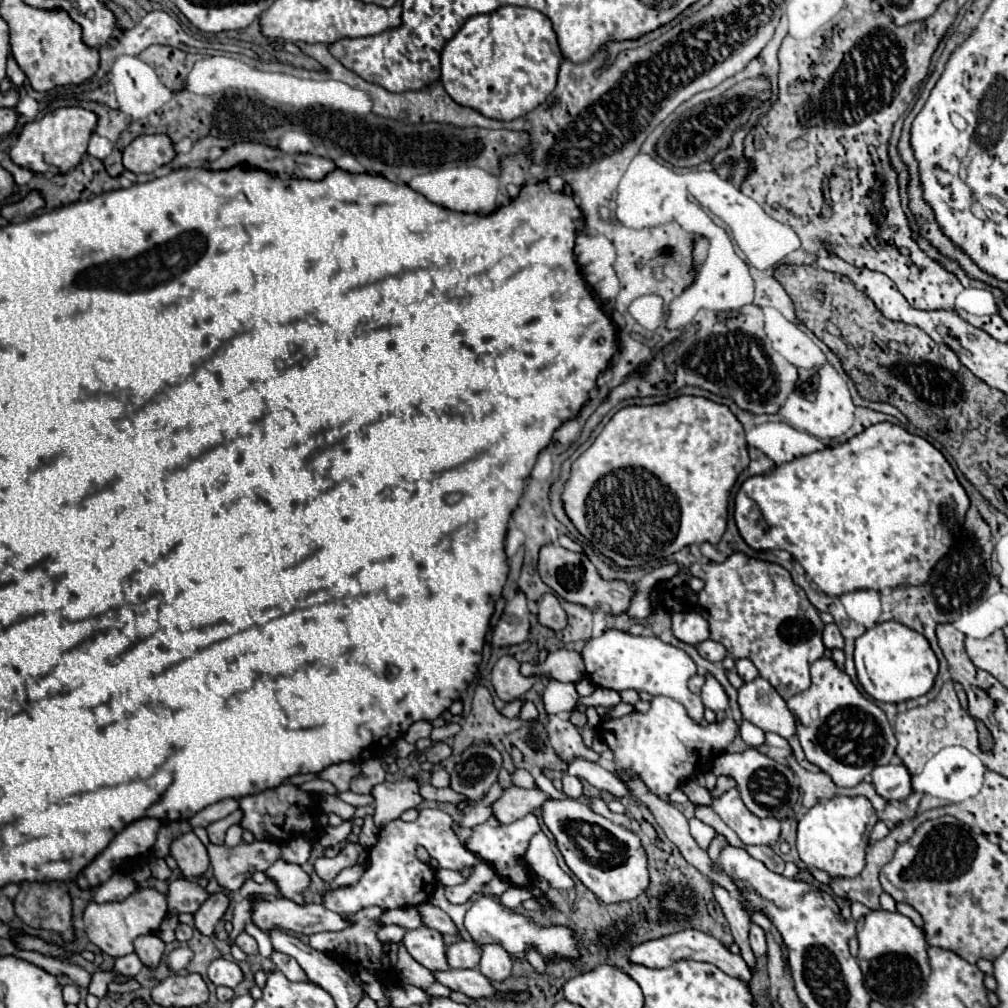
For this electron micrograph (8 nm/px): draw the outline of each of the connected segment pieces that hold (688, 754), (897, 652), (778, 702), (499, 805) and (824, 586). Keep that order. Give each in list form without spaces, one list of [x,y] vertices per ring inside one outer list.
[[[654,697],[648,713],[632,711],[624,717],[602,719],[600,727],[600,737],[614,753],[614,775],[624,781],[628,777],[640,777],[650,793],[660,799],[666,799],[696,773],[706,771],[708,763],[738,735],[738,723],[732,717],[702,727],[688,715],[682,703],[670,697]]]
[[[898,621],[878,623],[860,635],[856,639],[854,663],[864,691],[882,703],[902,703],[926,695],[938,675],[938,659],[926,637]]]
[[[762,677],[744,683],[738,689],[738,705],[744,719],[762,731],[778,733],[784,739],[790,739],[796,731],[796,723],[786,707],[786,701]]]
[[[508,787],[502,797],[498,801],[492,803],[492,815],[508,825],[514,823],[518,819],[522,819],[524,815],[532,813],[534,809],[538,809],[542,805],[542,801],[546,801],[548,795],[540,789],[522,789],[522,787]]]
[[[878,423],[878,425],[872,425],[872,427],[864,429],[860,435],[854,435],[852,439],[848,439],[842,445],[826,447],[822,451],[816,451],[816,453],[798,457],[794,461],[788,461],[786,465],[776,467],[768,475],[756,475],[756,477],[746,479],[738,490],[738,495],[736,495],[734,519],[738,523],[740,535],[744,537],[744,541],[750,547],[754,547],[758,551],[768,551],[768,549],[784,549],[784,551],[788,551],[794,559],[798,559],[798,563],[804,567],[806,575],[810,575],[810,579],[826,595],[840,597],[840,595],[856,591],[856,589],[882,591],[882,589],[888,589],[888,587],[894,589],[894,587],[902,587],[902,585],[916,585],[916,587],[924,585],[928,581],[928,575],[934,569],[934,565],[952,549],[954,537],[962,529],[968,509],[970,509],[970,499],[968,499],[964,487],[958,483],[958,479],[954,475],[954,469],[950,467],[946,457],[934,445],[930,445],[924,437],[908,433],[900,425]]]

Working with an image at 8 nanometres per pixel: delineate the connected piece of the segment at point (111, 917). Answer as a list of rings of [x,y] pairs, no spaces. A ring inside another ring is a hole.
[[[138,889],[132,893],[128,899],[122,903],[94,903],[90,901],[88,907],[84,909],[84,927],[88,939],[100,947],[102,953],[118,959],[134,953],[134,939],[140,935],[150,935],[156,933],[164,917],[168,915],[168,905],[166,897],[158,893],[156,889]]]

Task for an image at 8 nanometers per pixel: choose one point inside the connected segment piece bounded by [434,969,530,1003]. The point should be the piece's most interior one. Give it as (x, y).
(471, 982)

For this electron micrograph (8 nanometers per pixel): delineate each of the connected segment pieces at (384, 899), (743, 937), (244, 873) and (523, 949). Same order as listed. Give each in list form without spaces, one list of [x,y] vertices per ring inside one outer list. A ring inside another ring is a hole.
[[[420,809],[420,815],[414,823],[404,823],[400,819],[392,821],[380,831],[378,843],[368,851],[370,863],[362,879],[348,889],[338,887],[336,891],[326,893],[324,907],[340,915],[350,915],[372,905],[378,905],[382,909],[396,909],[396,907],[412,905],[412,899],[414,899],[414,905],[426,901],[434,887],[436,869],[460,871],[464,867],[474,867],[478,863],[484,863],[484,859],[480,859],[476,853],[464,847],[464,843],[452,831],[452,825],[454,825],[454,819],[440,809]],[[418,845],[422,845],[428,851],[432,859],[430,863],[424,863],[416,857]],[[436,861],[438,861],[438,867],[436,867]]]
[[[714,885],[714,897],[722,905],[722,911],[730,923],[734,941],[740,947],[740,957],[746,961],[746,965],[754,973],[756,971],[756,957],[754,957],[750,943],[748,943],[748,929],[750,929],[748,913],[744,911],[744,907],[740,905],[740,901],[734,895],[730,895],[726,889],[722,889],[718,885]]]
[[[274,841],[240,843],[232,849],[222,845],[208,845],[210,863],[216,881],[232,891],[238,891],[254,871],[266,871],[274,861],[280,859],[280,845]]]
[[[480,897],[466,913],[464,917],[464,927],[470,933],[472,941],[478,945],[502,945],[514,961],[524,961],[528,951],[534,949],[538,951],[546,961],[556,959],[580,959],[580,947],[578,947],[578,937],[576,933],[566,927],[566,925],[550,925],[550,927],[540,927],[536,921],[528,915],[516,913],[512,909],[502,907],[498,901],[492,897]]]

